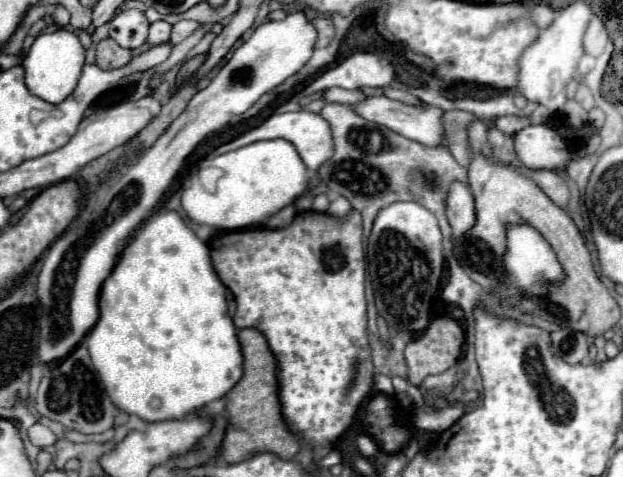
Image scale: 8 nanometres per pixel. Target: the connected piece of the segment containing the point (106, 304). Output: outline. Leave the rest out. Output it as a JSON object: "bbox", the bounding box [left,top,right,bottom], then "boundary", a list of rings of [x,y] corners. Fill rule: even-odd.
{"bbox":[86,212,244,422],"boundary":[[[156,212],[152,214],[152,218],[144,224],[142,232],[138,232],[130,244],[124,248],[116,268],[112,270],[110,278],[106,278],[106,282],[102,284],[102,292],[100,292],[100,318],[96,322],[96,326],[90,330],[90,334],[86,336],[86,346],[90,352],[90,358],[94,362],[94,368],[98,370],[102,384],[106,386],[106,392],[110,394],[110,400],[114,402],[114,406],[118,406],[122,412],[126,414],[136,414],[146,422],[158,422],[158,420],[178,420],[184,418],[192,412],[196,412],[198,408],[224,398],[224,394],[242,378],[244,370],[242,370],[242,348],[236,336],[236,326],[228,314],[228,304],[226,304],[226,286],[220,282],[212,260],[210,260],[210,250],[208,246],[184,224],[184,220],[180,218],[178,212]]]}

